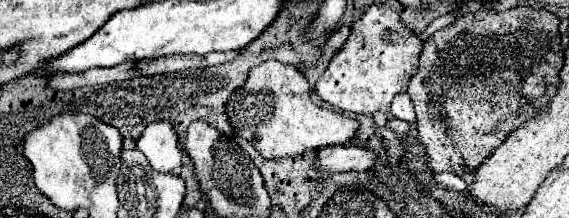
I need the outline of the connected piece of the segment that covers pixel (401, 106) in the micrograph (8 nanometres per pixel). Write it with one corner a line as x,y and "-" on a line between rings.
400,93
398,97
394,97
394,101
392,101
392,115
402,119
402,121
408,121
408,123
416,121
414,105
412,105
412,101
410,101
410,97
406,93

